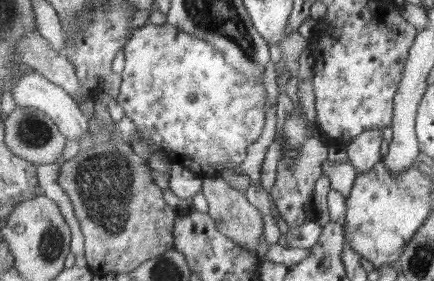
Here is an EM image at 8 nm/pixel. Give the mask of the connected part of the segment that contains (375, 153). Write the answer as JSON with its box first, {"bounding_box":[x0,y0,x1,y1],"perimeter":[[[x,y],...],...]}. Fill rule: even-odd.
{"bounding_box":[346,130,383,175],"perimeter":[[[368,130],[348,145],[346,160],[355,169],[353,175],[367,174],[376,164],[383,161],[382,150],[380,150],[382,139],[382,130]]]}

